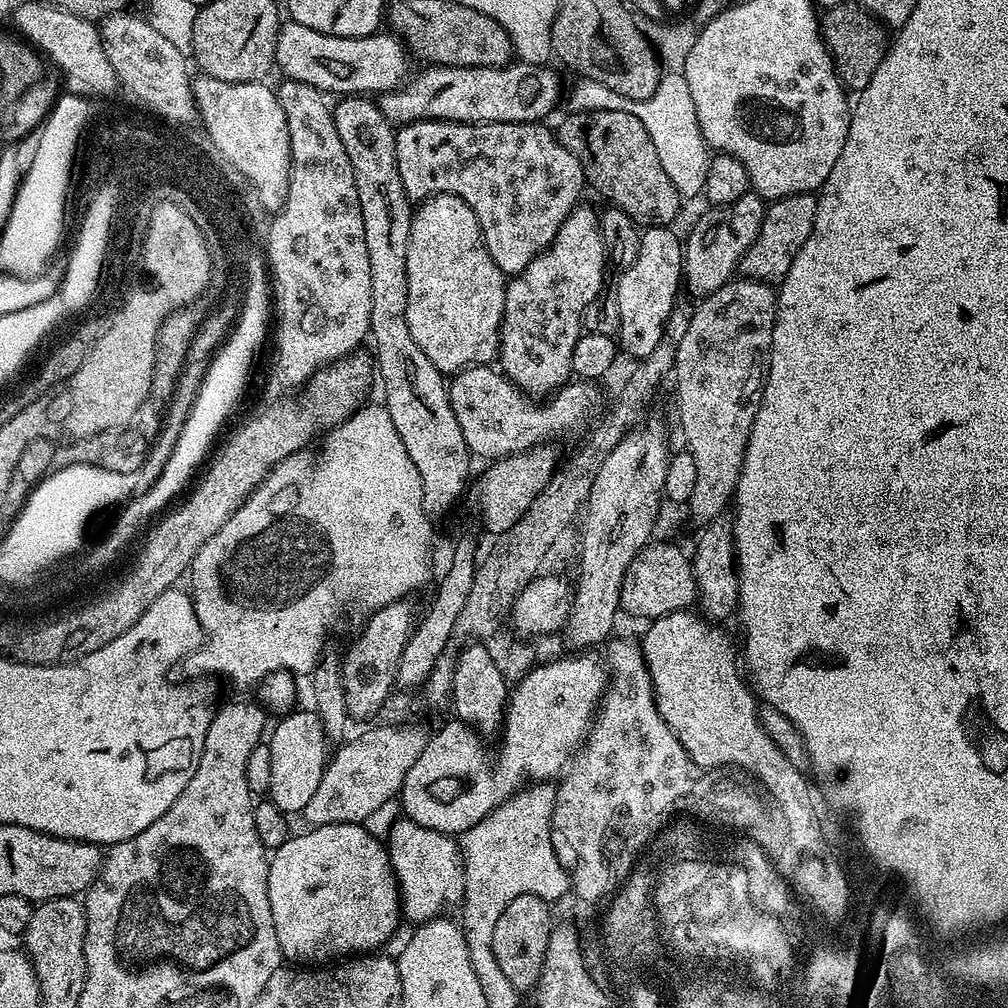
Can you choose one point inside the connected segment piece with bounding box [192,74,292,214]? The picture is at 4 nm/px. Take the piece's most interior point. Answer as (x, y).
(247, 120)

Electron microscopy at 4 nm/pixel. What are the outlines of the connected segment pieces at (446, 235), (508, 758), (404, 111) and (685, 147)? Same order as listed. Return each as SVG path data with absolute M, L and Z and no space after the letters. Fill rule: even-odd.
M441 194L440 196L430 196L423 201L412 213L412 225L410 226L410 246L406 250L406 326L410 326L410 338L418 342L422 354L434 362L434 366L439 372L445 374L455 374L464 368L475 368L477 366L488 366L497 359L500 351L500 323L504 317L504 303L506 302L506 276L490 258L490 250L484 245L484 235L480 229L478 218L470 206L457 196Z
M580 650L549 664L537 663L530 667L514 684L504 713L500 749L488 756L485 741L475 728L455 718L441 726L429 739L426 750L418 754L418 762L410 766L400 787L398 803L403 815L430 830L445 832L455 837L470 830L529 782L552 782L569 767L574 753L587 741L588 730L594 723L598 705L610 683L610 669L603 655L596 650Z
M509 62L502 68L445 68L443 66L428 66L425 67L425 72L415 76L404 86L396 89L393 92L383 93L379 97L378 103L382 114L387 120L391 120L393 125L399 126L402 124L412 124L416 120L453 120L454 122L462 122L463 124L489 124L490 122L530 122L535 124L543 121L544 116L548 116L556 108L556 103L561 103L562 88L560 92L560 76L552 69L552 66L542 64L526 64L523 62Z
M679 71L661 75L658 90L645 100L622 98L622 94L614 94L602 82L585 80L575 81L572 89L567 89L566 104L572 112L589 112L590 110L622 110L634 114L642 126L646 126L646 134L650 134L650 142L654 142L654 150L658 150L658 162L662 162L662 170L674 182L681 197L699 197L708 181L708 162L710 149L704 141L704 135L698 124L698 114L694 108L694 98L690 96L690 86L686 86L686 78Z

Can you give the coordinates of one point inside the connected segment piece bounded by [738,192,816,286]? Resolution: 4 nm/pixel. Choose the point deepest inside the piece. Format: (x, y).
(787, 222)

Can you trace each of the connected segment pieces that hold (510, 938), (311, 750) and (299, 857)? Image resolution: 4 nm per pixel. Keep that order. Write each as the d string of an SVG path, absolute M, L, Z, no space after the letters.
M518 897L506 906L498 918L498 926L494 926L494 958L498 958L498 966L502 966L506 978L510 978L517 990L535 989L539 985L546 948L550 946L550 934L554 927L551 910L548 901L540 897Z
M312 710L300 711L281 715L276 729L273 732L271 729L266 740L271 757L270 786L266 796L285 814L303 813L306 802L314 798L314 790L318 790L318 782L322 782L324 765L330 759L330 741L324 734L320 717Z
M317 824L307 829L309 832L300 832L289 835L288 840L280 848L271 853L268 861L268 893L270 894L270 910L274 914L274 926L278 934L280 955L288 962L308 962L304 960L318 960L317 963L327 963L330 958L344 958L355 954L366 954L375 951L395 932L398 922L402 920L402 905L400 889L396 882L396 874L388 860L385 845L377 837L370 835L363 824Z

